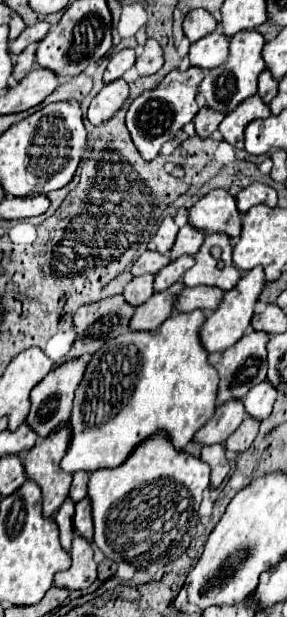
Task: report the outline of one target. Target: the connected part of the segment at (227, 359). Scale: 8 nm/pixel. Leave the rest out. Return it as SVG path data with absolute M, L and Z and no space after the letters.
M247 331L233 347L219 351L219 353L209 353L209 363L219 371L219 389L217 389L217 405L223 405L231 399L243 399L249 389L257 383L261 383L267 377L267 345L269 335L261 331Z

